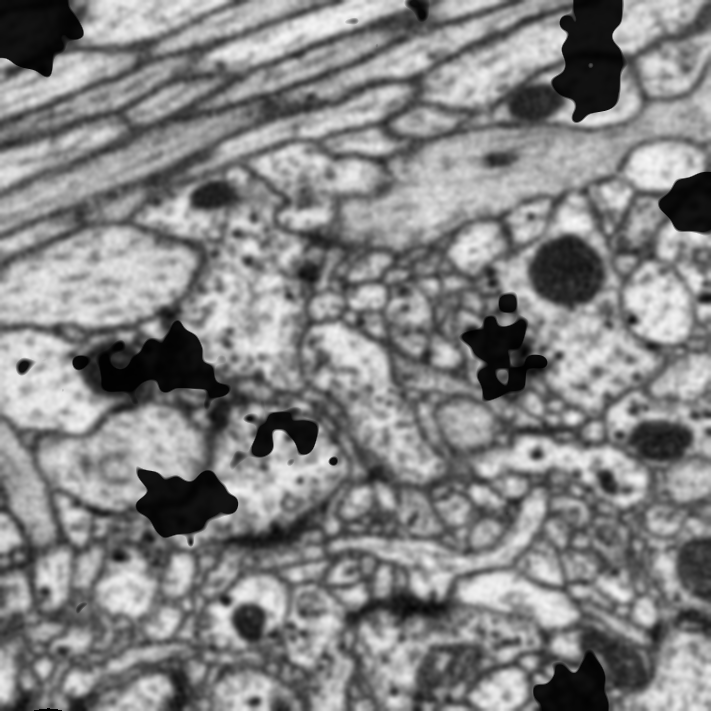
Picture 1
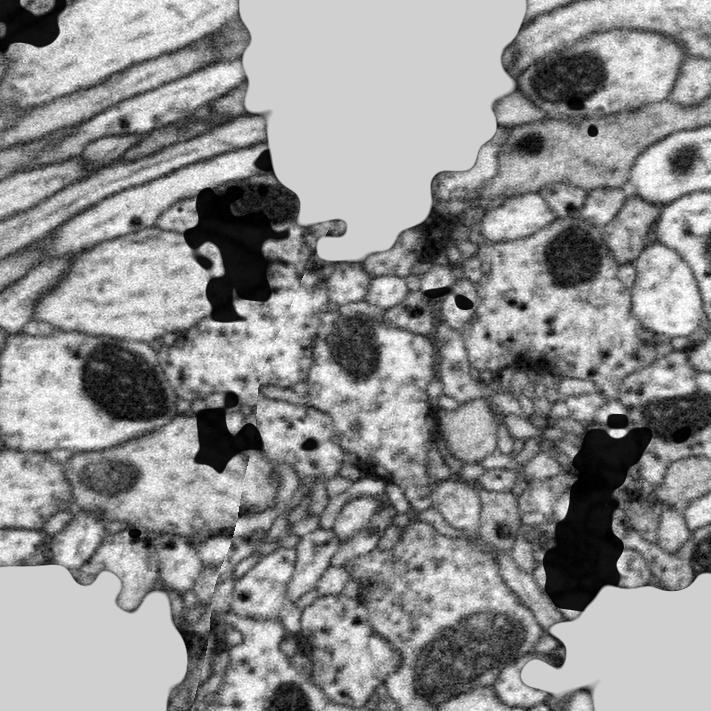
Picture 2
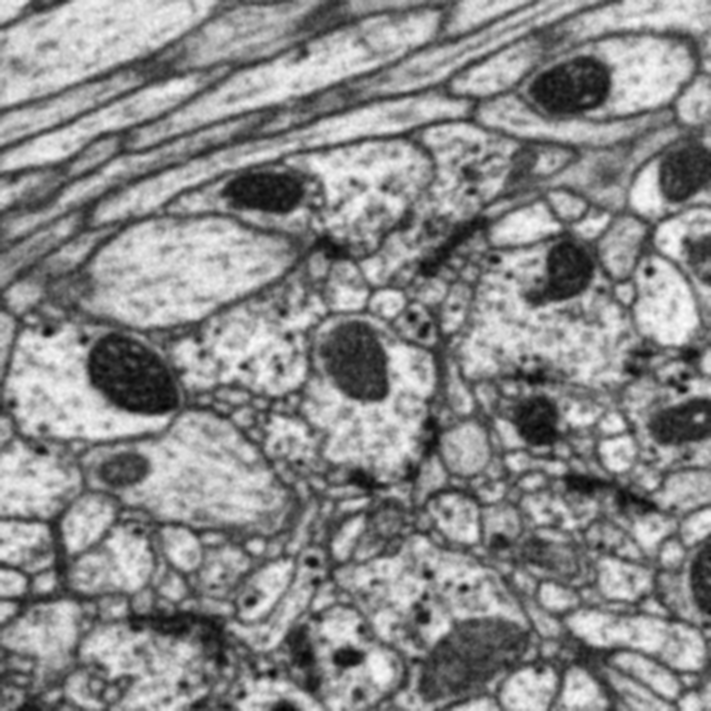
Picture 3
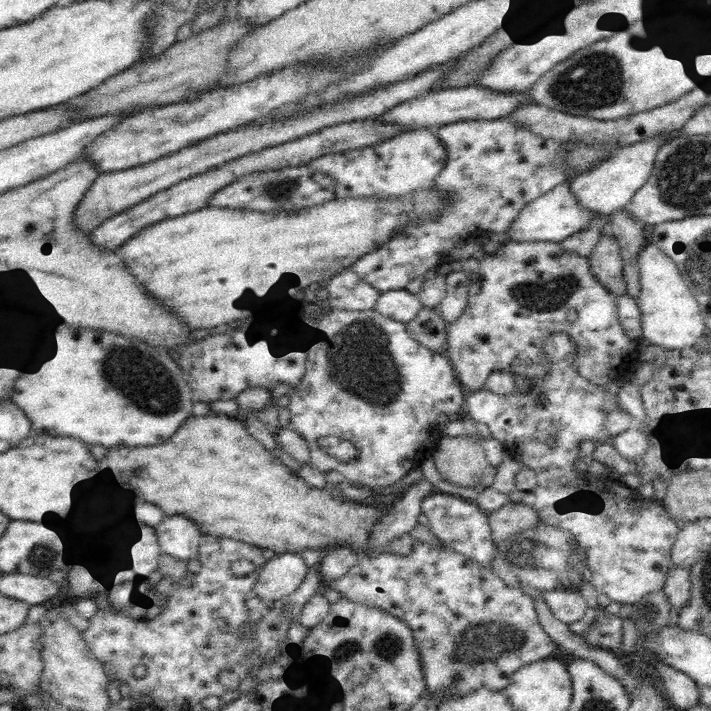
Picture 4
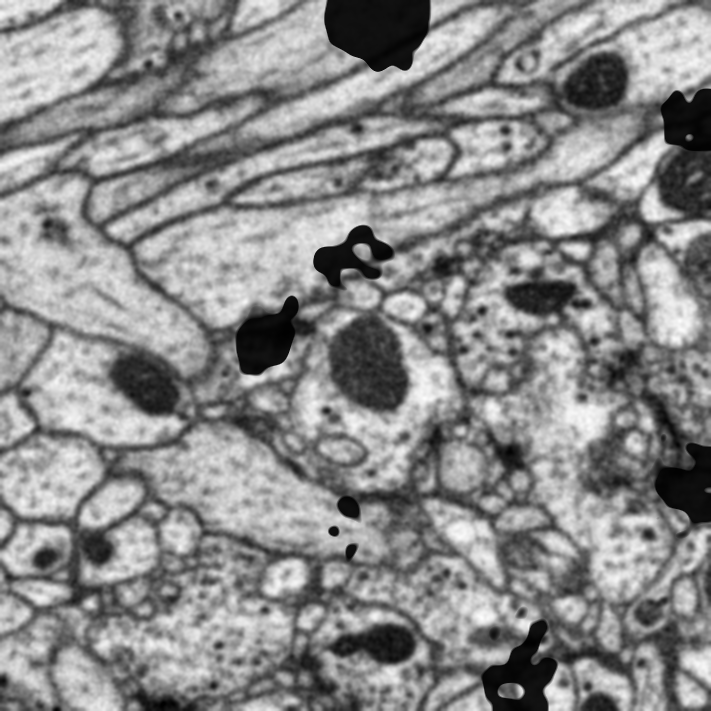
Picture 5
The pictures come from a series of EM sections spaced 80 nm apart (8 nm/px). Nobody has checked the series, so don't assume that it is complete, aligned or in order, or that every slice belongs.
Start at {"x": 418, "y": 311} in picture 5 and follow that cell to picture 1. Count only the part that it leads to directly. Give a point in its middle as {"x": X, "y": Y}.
{"x": 370, "y": 297}

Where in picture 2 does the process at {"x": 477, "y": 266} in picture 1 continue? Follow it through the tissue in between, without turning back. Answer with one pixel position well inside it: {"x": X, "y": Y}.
{"x": 525, "y": 216}

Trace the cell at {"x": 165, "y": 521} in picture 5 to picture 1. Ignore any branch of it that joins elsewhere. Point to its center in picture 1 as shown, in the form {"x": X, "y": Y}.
{"x": 178, "y": 581}

